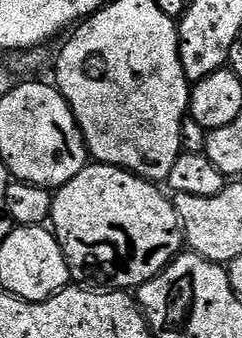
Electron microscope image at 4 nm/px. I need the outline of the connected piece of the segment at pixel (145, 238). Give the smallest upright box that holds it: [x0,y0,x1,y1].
[49,163,185,291]

